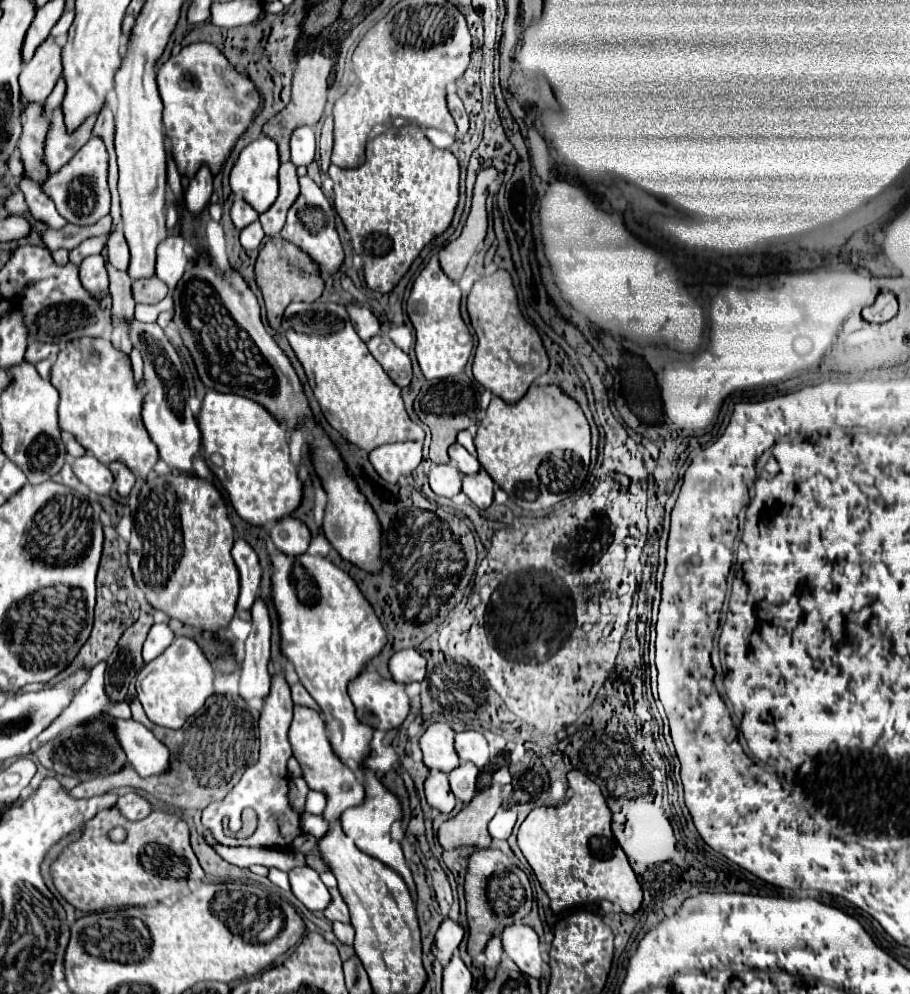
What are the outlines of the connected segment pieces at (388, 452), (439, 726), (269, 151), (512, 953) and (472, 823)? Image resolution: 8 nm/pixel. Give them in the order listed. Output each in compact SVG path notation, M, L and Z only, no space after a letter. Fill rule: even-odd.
M397 442L371 450L369 458L377 474L387 482L397 482L399 476L411 474L421 464L421 442Z
M435 722L423 732L421 750L427 768L435 768L449 774L453 768L459 766L459 758L453 748L453 738L455 732L443 722Z
M261 136L241 150L241 154L231 170L231 176L229 176L231 190L235 194L239 194L245 202L249 202L249 206L253 206L259 214L263 214L271 208L271 204L277 198L277 170L279 170L277 144L271 138Z
M511 924L501 934L505 954L519 966L523 974L541 978L541 946L539 936L531 926Z
M491 784L475 794L475 798L453 818L443 822L437 832L437 840L443 850L453 850L459 846L475 846L487 848L491 844L491 836L487 830L489 820L499 810L505 798L509 798L511 786Z

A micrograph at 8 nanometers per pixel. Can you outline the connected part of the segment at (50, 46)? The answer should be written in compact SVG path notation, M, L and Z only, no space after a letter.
M47 38L37 50L35 56L23 66L19 76L23 106L27 102L41 102L53 92L55 82L61 76L61 42Z

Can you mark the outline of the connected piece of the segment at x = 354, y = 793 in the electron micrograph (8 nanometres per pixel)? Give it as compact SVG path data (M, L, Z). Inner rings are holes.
M295 706L293 722L289 728L289 740L293 746L293 756L299 760L301 768L303 768L303 780L307 782L307 786L311 790L323 792L327 796L327 808L323 812L325 818L337 818L337 814L341 814L341 810L357 806L365 800L363 784L357 780L355 772L349 770L349 766L345 766L341 760L337 760L337 754L331 750L331 744L329 744L325 722L315 710L305 708L305 706Z

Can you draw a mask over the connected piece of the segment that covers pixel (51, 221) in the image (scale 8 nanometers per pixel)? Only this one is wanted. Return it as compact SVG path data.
M23 178L19 184L25 202L29 206L31 216L37 222L43 222L49 228L63 228L67 222L57 214L57 208L53 206L53 202L49 198L45 198L45 194L41 194L41 182L33 182L29 178Z

